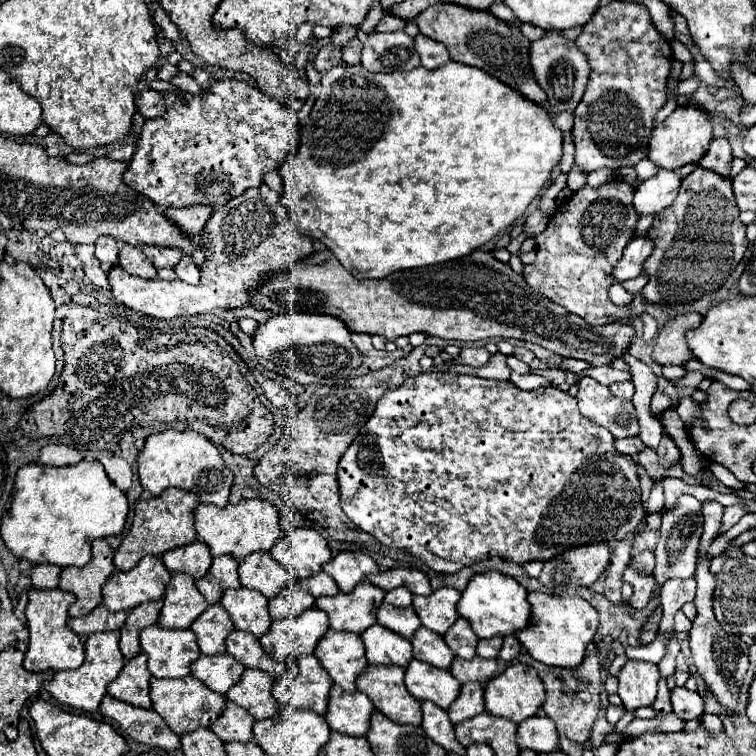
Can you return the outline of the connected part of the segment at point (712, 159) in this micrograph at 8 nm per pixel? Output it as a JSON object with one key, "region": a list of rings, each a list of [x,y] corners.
{"region":[[[717,137],[711,141],[707,153],[701,157],[699,167],[709,169],[727,179],[729,171],[731,171],[731,161],[733,161],[733,155],[731,155],[729,141],[725,137]]]}

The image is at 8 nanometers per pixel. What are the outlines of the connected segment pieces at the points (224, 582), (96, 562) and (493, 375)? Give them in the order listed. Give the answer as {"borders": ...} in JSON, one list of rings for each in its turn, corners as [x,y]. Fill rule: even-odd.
{"borders":[[[[231,555],[213,557],[213,565],[211,565],[209,573],[197,581],[197,589],[201,591],[201,595],[205,597],[205,601],[209,605],[219,603],[227,589],[241,587],[239,577],[237,577],[237,565],[239,565],[239,561],[235,561]]],[[[105,539],[93,543],[93,559],[85,567],[65,567],[59,589],[69,591],[77,601],[69,607],[69,617],[83,617],[101,603],[101,587],[113,575],[113,549]]],[[[503,353],[493,355],[491,361],[489,361],[485,367],[475,368],[468,365],[457,364],[450,366],[449,371],[458,375],[469,374],[497,381],[506,381],[511,377],[511,369],[509,369],[509,365],[507,365],[507,355],[503,355]]]]}

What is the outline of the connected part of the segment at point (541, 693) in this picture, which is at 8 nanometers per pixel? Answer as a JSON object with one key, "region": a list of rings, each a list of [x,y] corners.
{"region":[[[513,663],[507,669],[503,669],[491,683],[485,685],[485,707],[491,715],[509,719],[513,723],[521,723],[529,717],[533,717],[545,703],[545,685],[537,671],[523,663]]]}

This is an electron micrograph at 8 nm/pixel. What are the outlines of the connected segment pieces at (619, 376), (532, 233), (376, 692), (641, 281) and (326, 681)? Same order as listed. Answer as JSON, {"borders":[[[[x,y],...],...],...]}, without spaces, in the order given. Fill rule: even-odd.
{"borders":[[[[609,365],[591,367],[591,369],[585,371],[585,375],[595,377],[595,379],[597,379],[599,383],[603,383],[603,385],[611,385],[611,383],[615,383],[615,381],[631,381],[631,377],[633,377],[629,371],[617,371],[617,369],[613,369],[613,367],[609,367]]],[[[539,209],[535,210],[532,216],[528,216],[523,228],[523,233],[527,237],[536,237],[546,228],[548,219],[541,213]]],[[[369,665],[367,671],[357,679],[357,689],[365,693],[377,711],[387,715],[391,721],[401,725],[421,725],[421,701],[417,701],[405,687],[403,667],[375,667]]],[[[639,275],[639,277],[635,277],[635,279],[629,279],[629,281],[625,281],[623,283],[623,287],[629,291],[629,293],[633,293],[633,295],[637,295],[643,287],[645,287],[645,283],[647,283],[647,275]]],[[[305,655],[297,659],[299,673],[295,679],[277,679],[273,687],[273,697],[281,707],[291,705],[295,709],[309,709],[319,715],[327,713],[329,691],[333,687],[331,677],[319,663],[315,655]]]]}

